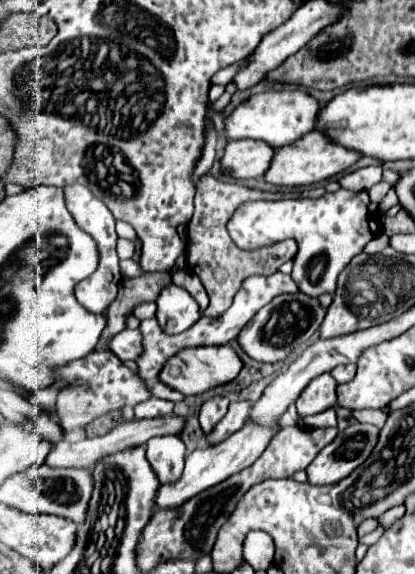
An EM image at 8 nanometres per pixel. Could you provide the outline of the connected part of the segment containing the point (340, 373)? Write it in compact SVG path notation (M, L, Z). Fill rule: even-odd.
M347 363L347 365L339 365L331 371L331 377L337 381L337 383L347 383L355 377L355 363Z

